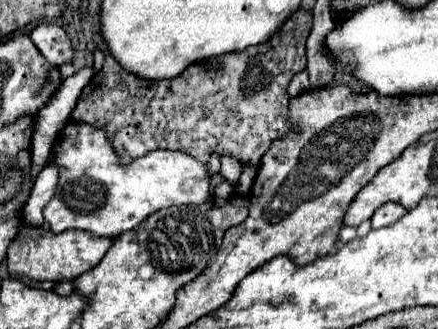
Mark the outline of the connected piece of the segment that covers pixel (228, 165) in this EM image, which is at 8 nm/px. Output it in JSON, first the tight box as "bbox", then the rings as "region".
{"bbox":[220,155,240,185],"region":[[[224,155],[224,157],[222,157],[222,169],[220,169],[220,173],[222,173],[230,183],[236,185],[236,181],[238,181],[238,177],[240,177],[240,163],[238,163],[234,157]]]}

